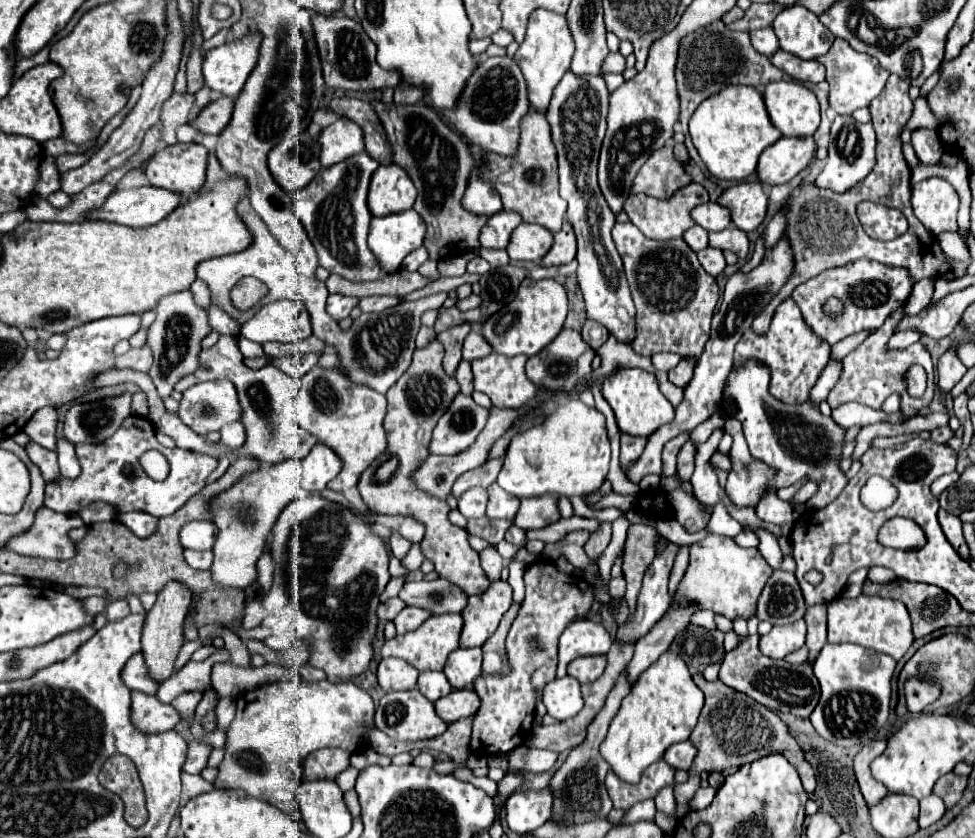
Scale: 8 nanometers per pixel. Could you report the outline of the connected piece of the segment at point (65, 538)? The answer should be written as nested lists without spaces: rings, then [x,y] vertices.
[[[43,506],[37,510],[33,530],[29,530],[29,534],[11,538],[7,548],[23,556],[69,560],[75,556],[75,542],[71,542],[69,530],[81,526],[83,522],[77,514],[57,514],[55,510]]]

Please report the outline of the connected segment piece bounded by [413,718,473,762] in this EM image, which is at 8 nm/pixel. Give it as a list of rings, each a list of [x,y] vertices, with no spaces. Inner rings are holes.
[[[473,718],[459,720],[455,724],[449,724],[443,736],[437,736],[433,740],[425,742],[413,742],[415,748],[431,748],[437,752],[445,752],[455,762],[465,762],[469,756],[469,738],[471,738],[471,726]]]

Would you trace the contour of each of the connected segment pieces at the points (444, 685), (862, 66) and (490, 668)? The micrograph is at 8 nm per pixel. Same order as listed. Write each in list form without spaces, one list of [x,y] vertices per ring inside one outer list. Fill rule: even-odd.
[[[421,672],[417,688],[431,702],[437,702],[439,698],[447,696],[453,690],[443,672]]]
[[[835,40],[831,50],[825,56],[819,56],[817,60],[827,70],[827,82],[831,86],[831,90],[829,90],[829,106],[837,114],[853,114],[855,110],[869,106],[869,102],[873,98],[877,98],[877,94],[883,90],[883,86],[885,86],[885,82],[889,78],[889,72],[881,68],[877,58],[851,50],[851,46],[845,40]]]
[[[513,604],[505,614],[495,630],[495,634],[483,644],[483,674],[509,674],[511,666],[507,662],[507,652],[505,652],[505,638],[511,628],[511,622],[517,616],[519,606]]]

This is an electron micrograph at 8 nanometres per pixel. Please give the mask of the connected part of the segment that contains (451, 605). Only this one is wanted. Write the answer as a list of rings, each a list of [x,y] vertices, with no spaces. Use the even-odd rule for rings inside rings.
[[[445,578],[437,580],[407,580],[399,592],[399,598],[407,606],[429,610],[431,614],[461,614],[467,606],[467,594]]]

